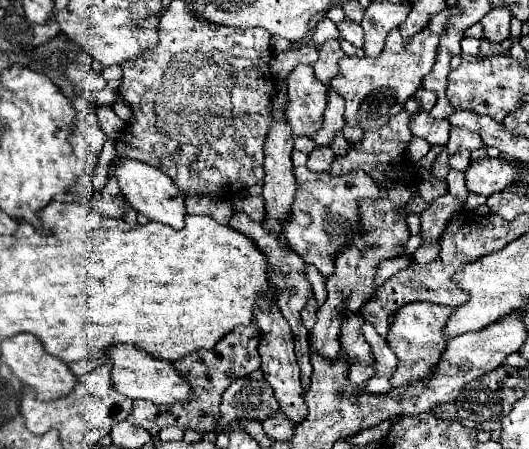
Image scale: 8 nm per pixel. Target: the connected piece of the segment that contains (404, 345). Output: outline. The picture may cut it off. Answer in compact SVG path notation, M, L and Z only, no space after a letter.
M410 302L408 306L402 306L400 310L396 310L392 314L392 318L390 318L392 326L386 336L390 350L398 358L398 368L390 378L392 386L416 382L420 378L426 378L432 372L432 366L436 366L436 362L440 360L440 354L444 352L444 346L446 346L442 328L444 328L444 322L448 320L450 310L452 308L448 308L448 306L430 304L430 302Z

